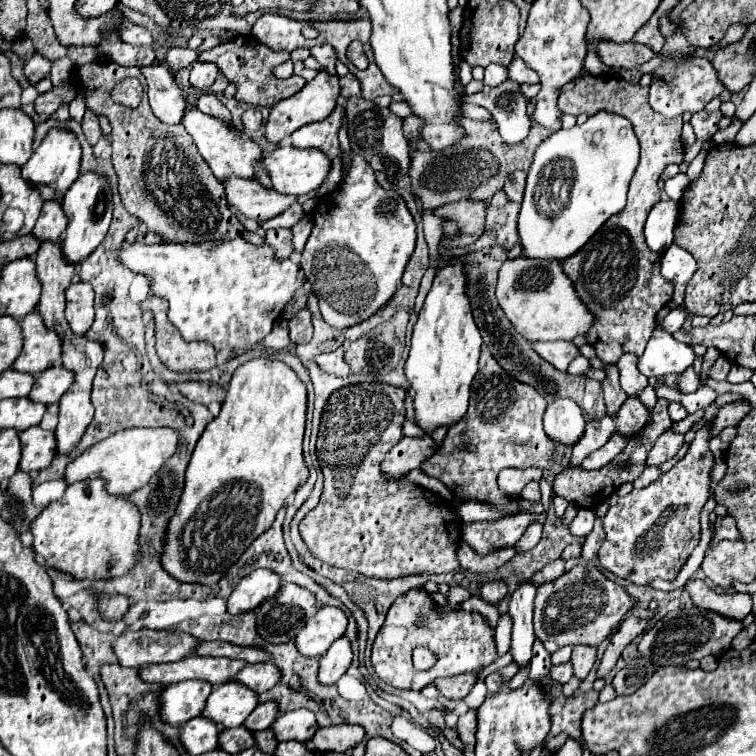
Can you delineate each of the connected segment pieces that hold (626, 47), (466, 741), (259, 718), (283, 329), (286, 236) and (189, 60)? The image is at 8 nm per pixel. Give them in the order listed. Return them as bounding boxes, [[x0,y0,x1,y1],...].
[[597,44,653,68],[457,710,477,752],[245,702,277,732],[263,318,291,350],[265,228,291,260],[163,48,199,74]]

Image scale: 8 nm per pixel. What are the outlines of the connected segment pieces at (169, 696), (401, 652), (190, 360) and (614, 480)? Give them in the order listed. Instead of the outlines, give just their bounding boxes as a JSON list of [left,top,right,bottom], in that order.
[[159,680,211,726],[371,588,497,690],[141,296,215,372],[553,400,671,508]]

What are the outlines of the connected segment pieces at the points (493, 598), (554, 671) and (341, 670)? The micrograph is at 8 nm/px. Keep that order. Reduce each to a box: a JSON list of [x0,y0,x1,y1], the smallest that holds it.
[[477,580,507,604],[551,662,573,684],[319,636,351,686]]

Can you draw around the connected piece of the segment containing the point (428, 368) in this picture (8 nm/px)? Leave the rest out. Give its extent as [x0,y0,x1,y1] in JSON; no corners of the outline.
[405,262,481,434]

